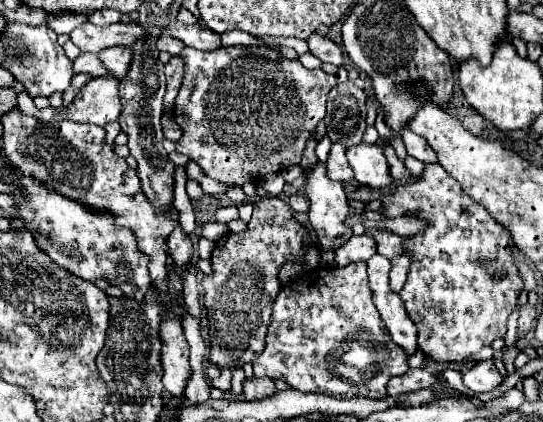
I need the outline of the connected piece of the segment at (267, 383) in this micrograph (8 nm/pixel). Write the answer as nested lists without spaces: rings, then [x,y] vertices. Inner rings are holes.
[[[253,377],[253,379],[247,379],[245,383],[243,383],[243,397],[247,399],[247,401],[255,401],[255,399],[265,399],[265,397],[271,397],[271,395],[275,395],[275,383],[269,379],[269,377],[261,377],[261,379],[257,379],[257,377]]]

